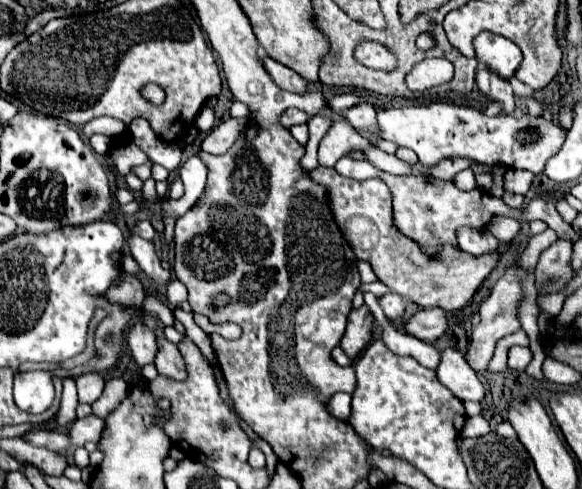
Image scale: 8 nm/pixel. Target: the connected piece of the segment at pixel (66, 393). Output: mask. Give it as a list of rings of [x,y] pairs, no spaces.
[[[63,379],[63,397],[60,400],[58,413],[53,417],[57,420],[75,420],[78,405],[78,394],[75,379]]]

